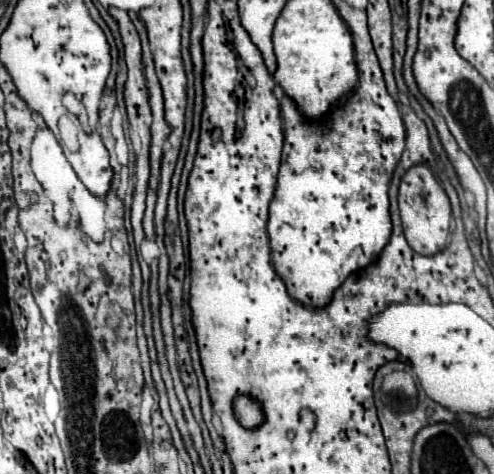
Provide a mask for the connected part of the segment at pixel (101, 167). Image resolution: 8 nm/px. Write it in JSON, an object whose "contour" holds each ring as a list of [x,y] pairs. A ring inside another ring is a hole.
{"contour":[[[79,134],[79,150],[77,150],[77,152],[69,152],[69,150],[63,148],[63,152],[65,152],[69,164],[73,166],[73,170],[77,172],[77,176],[83,180],[83,184],[85,184],[93,194],[97,194],[97,196],[103,198],[105,192],[109,190],[113,172],[111,172],[111,166],[109,166],[109,152],[107,152],[107,148],[103,146],[99,134]]]}

